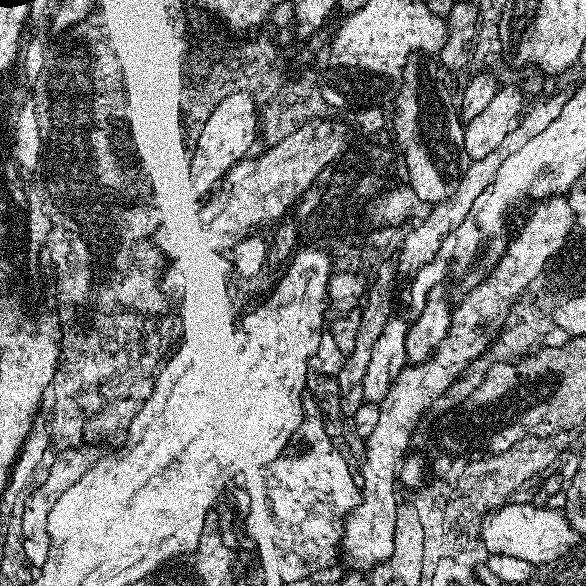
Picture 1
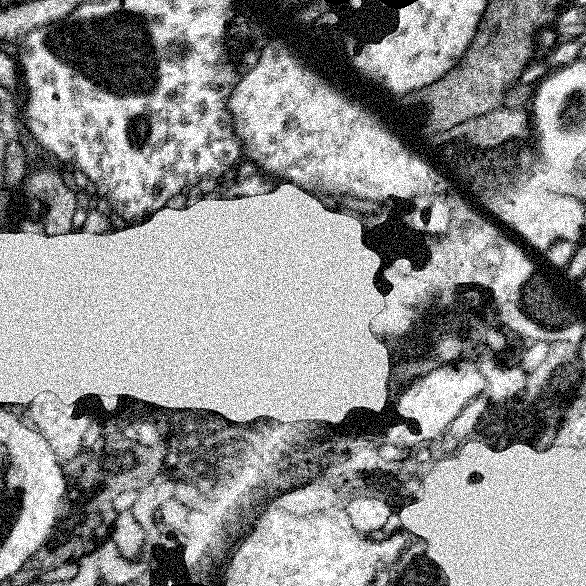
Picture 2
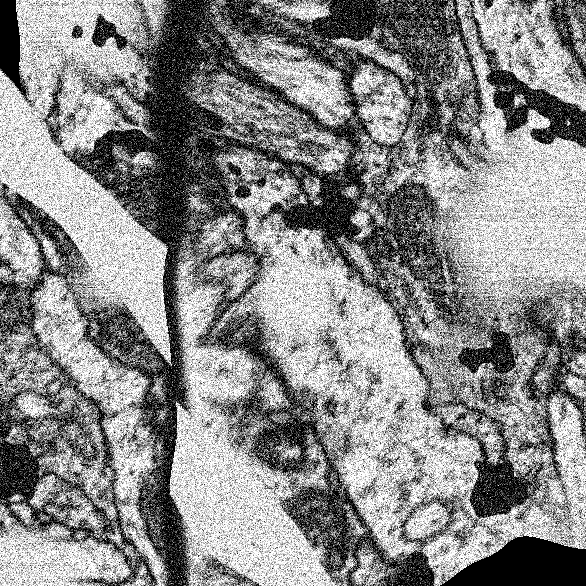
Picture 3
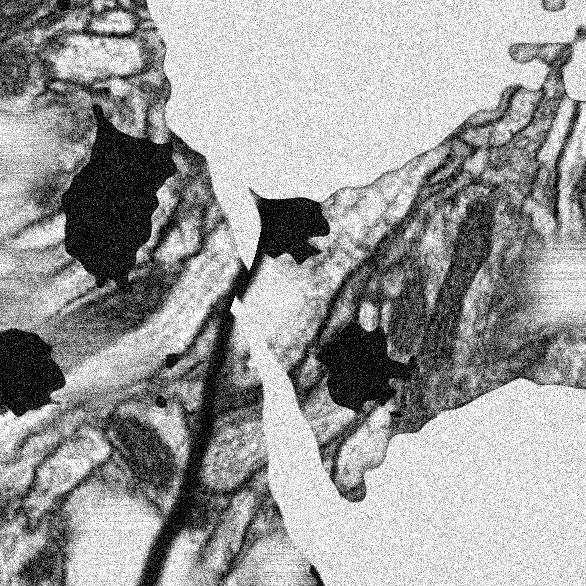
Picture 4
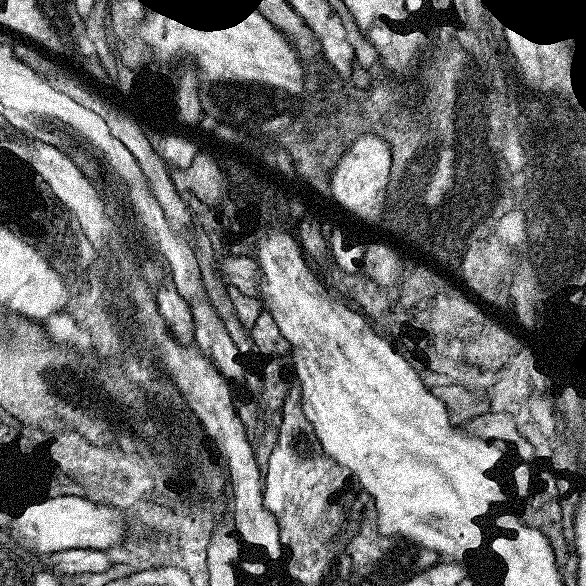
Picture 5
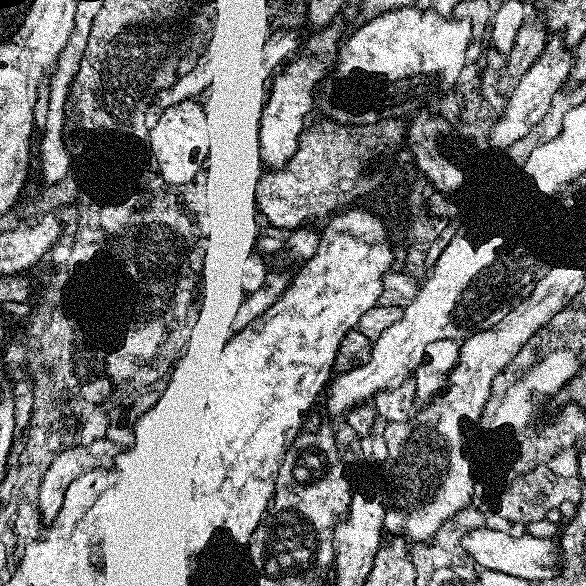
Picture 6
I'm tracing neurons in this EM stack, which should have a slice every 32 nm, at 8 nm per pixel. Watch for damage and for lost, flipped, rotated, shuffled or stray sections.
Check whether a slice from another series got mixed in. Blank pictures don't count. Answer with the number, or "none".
2

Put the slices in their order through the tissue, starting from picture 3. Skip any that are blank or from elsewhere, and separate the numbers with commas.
3, 6, 4, 5, 1

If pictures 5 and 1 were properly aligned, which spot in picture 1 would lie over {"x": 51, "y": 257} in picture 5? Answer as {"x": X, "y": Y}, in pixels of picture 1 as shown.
{"x": 578, "y": 291}

